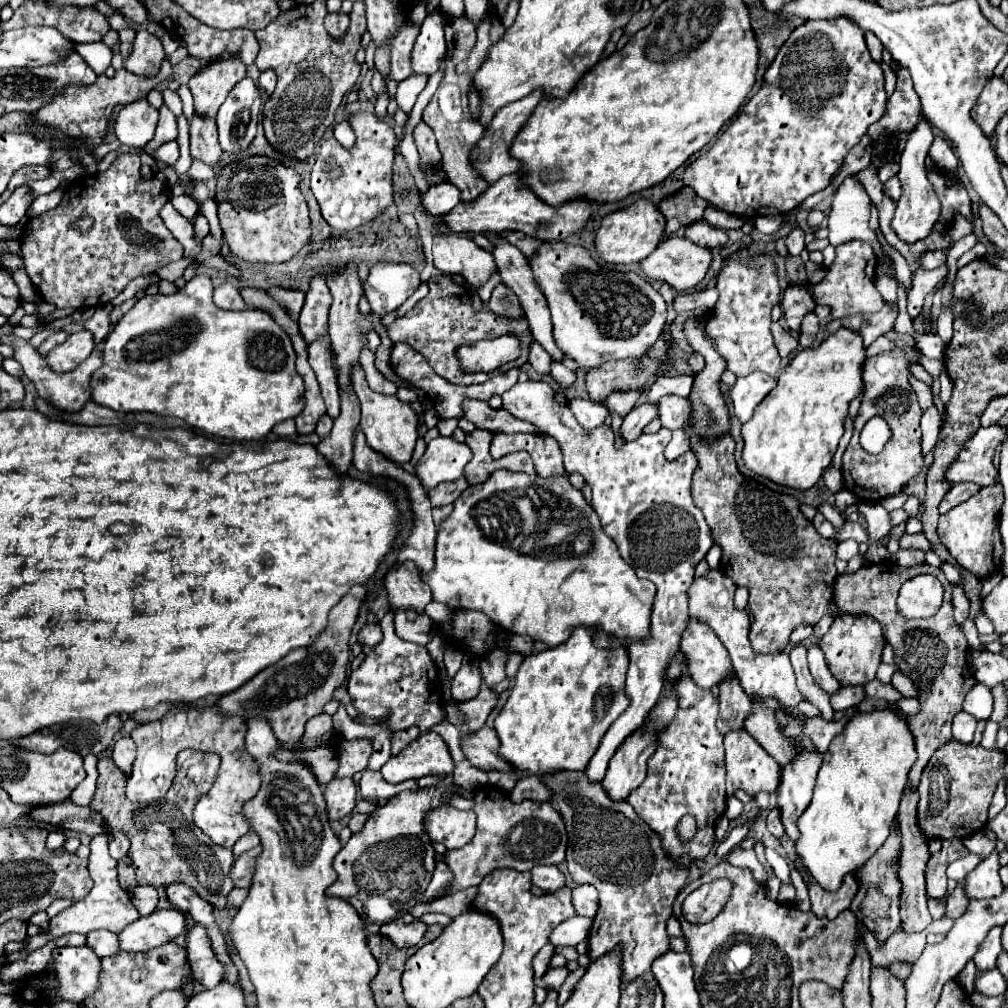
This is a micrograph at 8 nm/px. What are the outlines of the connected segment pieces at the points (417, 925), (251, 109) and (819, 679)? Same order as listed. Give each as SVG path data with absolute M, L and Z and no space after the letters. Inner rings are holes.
M396 919L394 923L386 923L380 927L380 935L388 937L394 945L402 949L416 945L424 933L426 933L426 925L422 921L404 923L402 919Z
M252 77L238 81L216 115L220 145L224 151L246 151L250 141L256 137L260 107L262 91L256 81Z
M812 643L810 649L808 649L808 665L810 665L812 677L816 679L816 683L818 683L828 695L832 695L834 691L838 691L840 683L830 675L830 669L828 669L828 665L826 665L826 659L824 659L822 649L818 647L818 643Z

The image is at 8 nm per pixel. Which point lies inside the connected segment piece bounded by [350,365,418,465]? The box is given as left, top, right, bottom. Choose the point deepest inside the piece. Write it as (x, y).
(389, 424)

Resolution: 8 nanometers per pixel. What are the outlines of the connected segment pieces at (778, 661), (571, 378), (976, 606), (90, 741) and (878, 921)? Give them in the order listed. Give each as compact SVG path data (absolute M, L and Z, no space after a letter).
M710 569L708 575L696 577L694 583L690 585L690 591L688 591L690 615L708 623L714 629L714 633L720 637L720 641L730 653L734 673L748 695L772 697L772 699L778 699L784 707L796 709L798 703L802 703L804 699L802 699L802 693L796 689L796 677L794 677L794 669L790 665L788 653L782 651L782 653L764 655L764 653L756 653L750 647L750 639L748 639L750 617L746 611L738 611L734 607L734 591L736 591L736 585L728 575L724 575L720 569Z
M552 362L551 376L561 389L570 387L576 381L576 374L561 362Z
M970 571L964 573L964 591L966 591L966 595L968 595L970 603L972 603L970 619L974 619L982 611L982 601L980 601L980 581Z
M110 715L100 725L92 721L70 721L70 723L46 727L14 743L18 747L38 753L54 753L56 749L66 747L70 751L80 753L82 757L86 757L88 753L102 755L112 745L112 739L120 731L120 727L122 721L118 715Z
M898 819L892 825L892 833L886 839L886 843L874 853L874 857L858 871L860 887L864 887L864 897L858 905L860 919L868 931L872 931L878 937L878 943L882 945L898 927L900 927L900 915L898 915L898 903L900 903L900 891L902 883L898 877L898 863L900 863L900 829L898 829Z

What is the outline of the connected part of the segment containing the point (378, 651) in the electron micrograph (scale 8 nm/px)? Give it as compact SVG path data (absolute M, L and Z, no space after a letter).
M388 611L384 615L384 619L380 621L380 627L382 627L382 633L384 633L382 641L366 655L362 665L358 669L354 669L350 679L348 679L348 693L354 699L352 705L356 707L356 711L360 715L368 715L368 717L376 717L376 719L386 717L386 721L390 723L390 727L394 731L402 731L402 729L416 725L424 733L432 725L442 721L442 681L438 677L436 665L432 663L426 647L418 645L418 649L416 649L416 643L404 641L394 633L394 613Z

